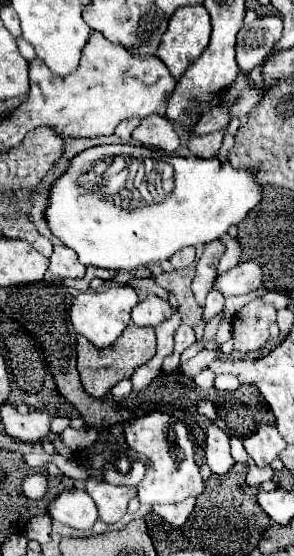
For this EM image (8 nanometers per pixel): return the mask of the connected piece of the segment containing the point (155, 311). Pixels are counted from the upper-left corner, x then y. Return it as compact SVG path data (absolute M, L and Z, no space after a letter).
M156 295L146 297L132 309L132 321L138 327L156 327L162 321L170 319L170 315L172 315L172 309L170 309L168 301L156 297Z

